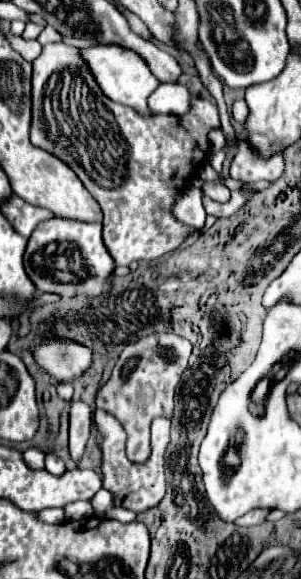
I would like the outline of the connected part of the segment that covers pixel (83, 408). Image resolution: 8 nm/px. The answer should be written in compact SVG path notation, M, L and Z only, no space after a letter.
M82 400L72 402L68 449L74 462L78 462L80 456L84 454L84 446L90 438L90 424L92 424L92 412L88 404L84 404Z

